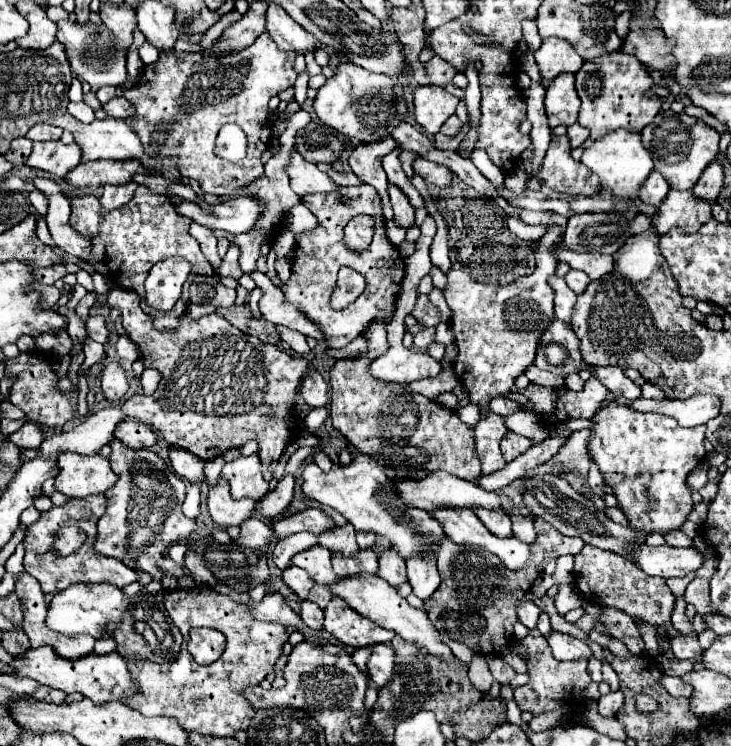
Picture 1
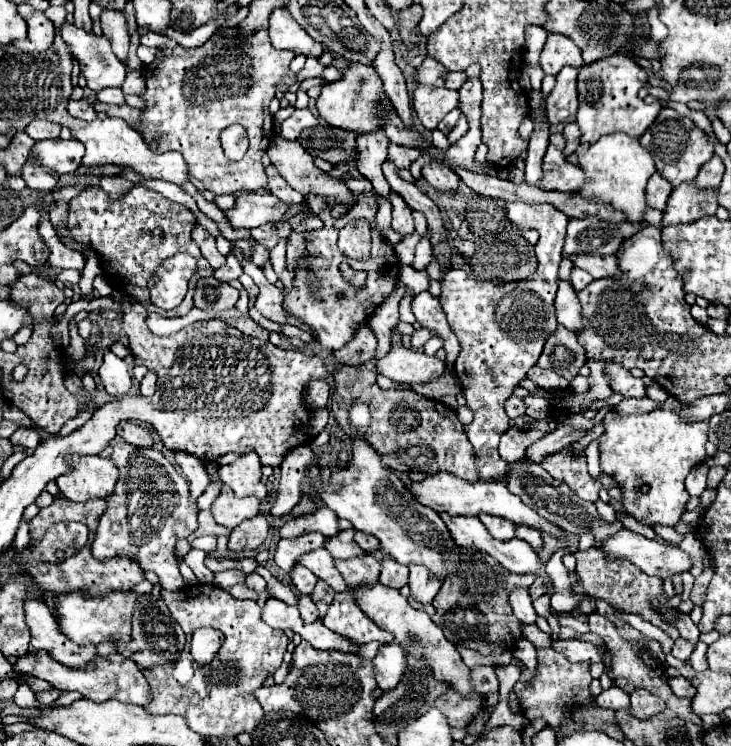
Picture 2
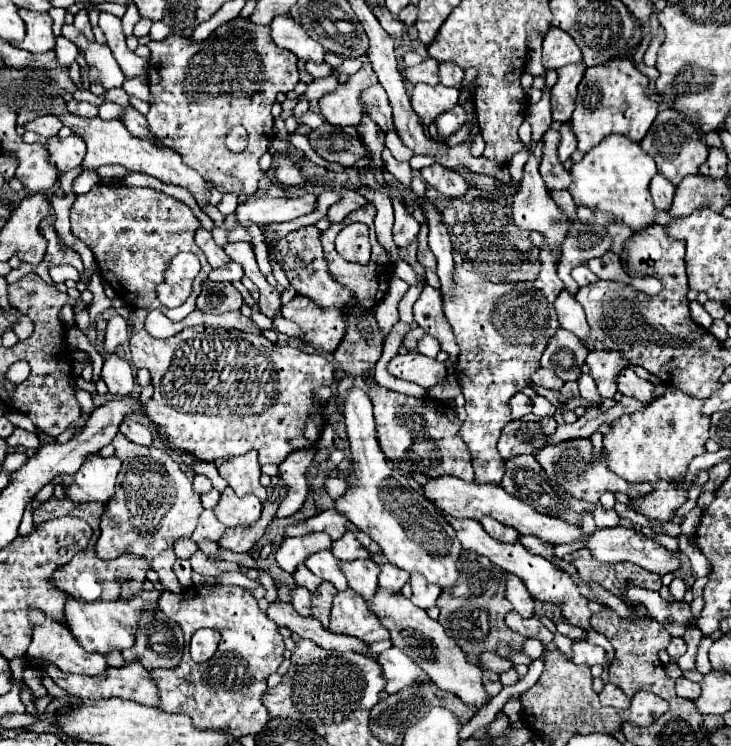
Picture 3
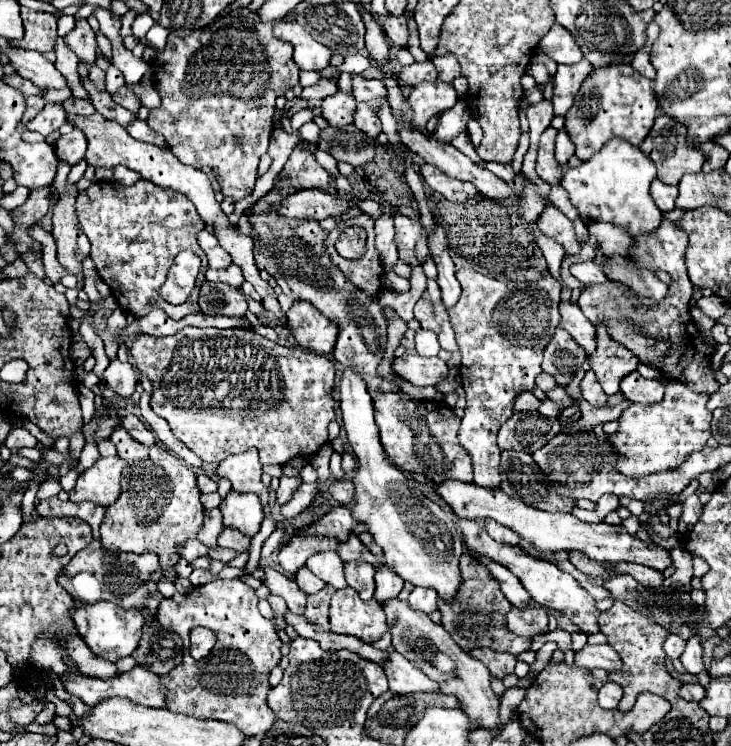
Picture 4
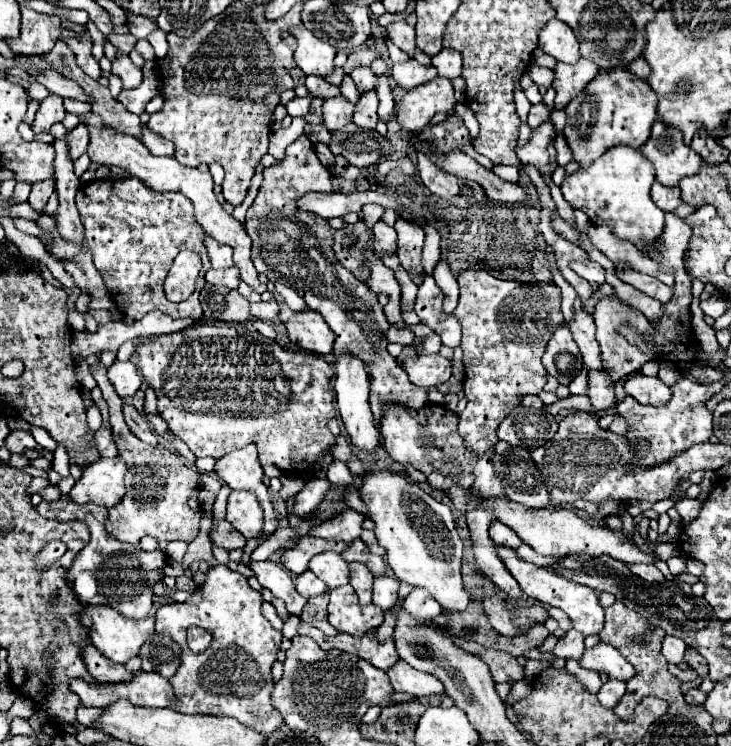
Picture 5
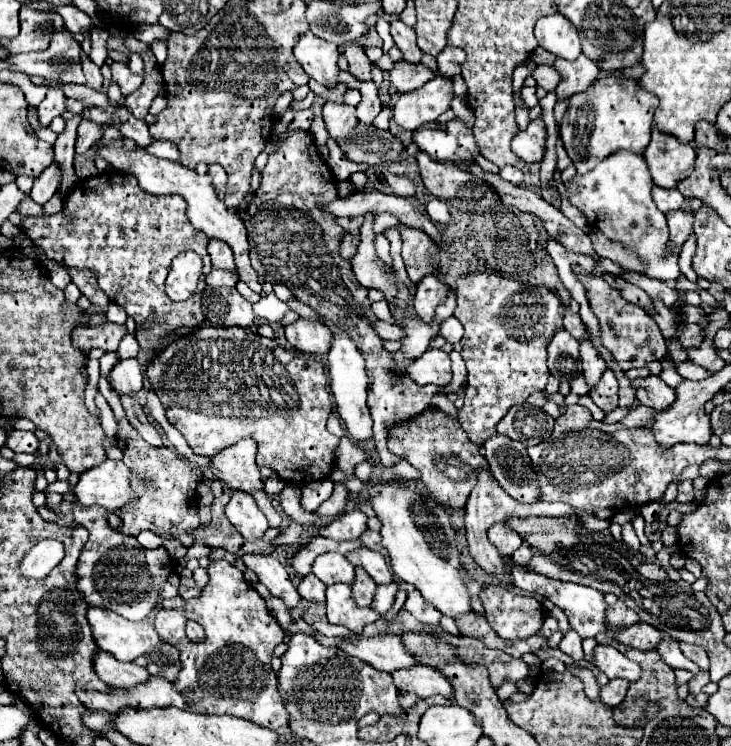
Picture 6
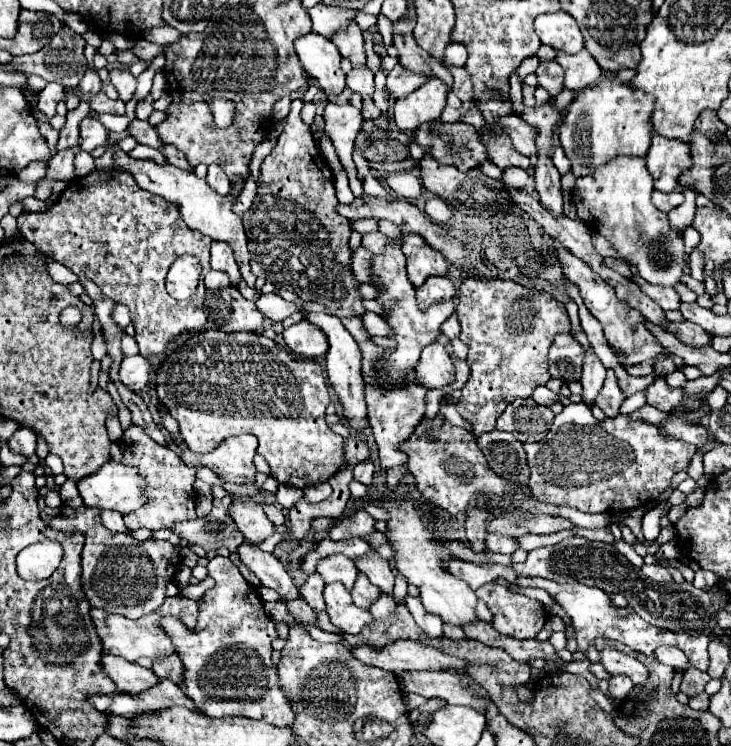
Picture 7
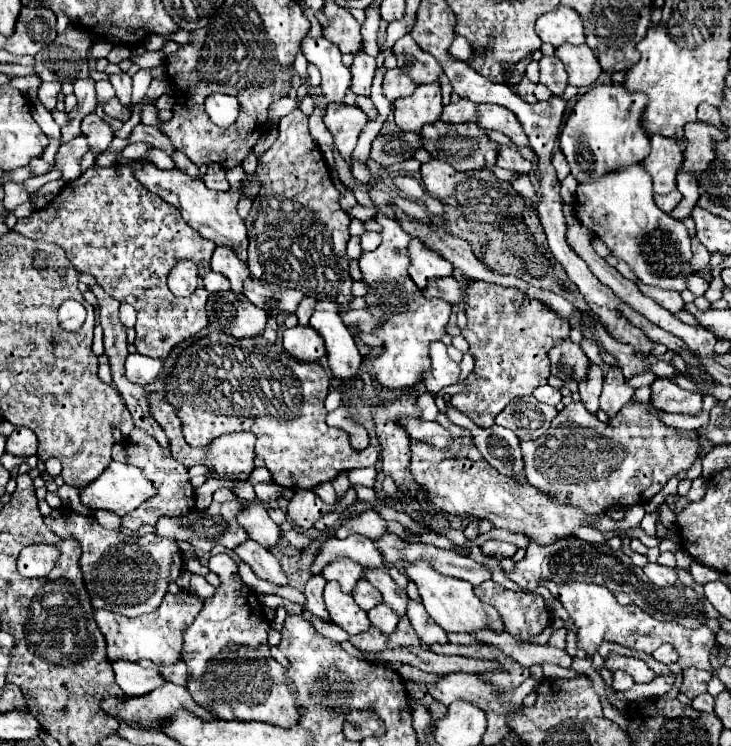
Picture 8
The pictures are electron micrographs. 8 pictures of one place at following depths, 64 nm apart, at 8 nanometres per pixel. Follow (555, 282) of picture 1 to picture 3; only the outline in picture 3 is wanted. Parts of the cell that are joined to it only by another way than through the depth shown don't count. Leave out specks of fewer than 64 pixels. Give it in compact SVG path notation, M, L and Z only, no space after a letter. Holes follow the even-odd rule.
M562 288L560 296L556 298L556 312L558 312L558 322L562 328L574 332L582 342L588 338L590 326L586 324L584 310L576 302L576 298L568 292L568 288Z

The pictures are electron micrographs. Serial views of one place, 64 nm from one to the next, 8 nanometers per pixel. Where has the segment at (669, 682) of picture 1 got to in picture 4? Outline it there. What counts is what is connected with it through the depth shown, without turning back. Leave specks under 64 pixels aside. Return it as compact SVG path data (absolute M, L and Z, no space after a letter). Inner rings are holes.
M682 684L680 686L680 696L684 700L694 700L700 702L704 698L704 688L700 684Z

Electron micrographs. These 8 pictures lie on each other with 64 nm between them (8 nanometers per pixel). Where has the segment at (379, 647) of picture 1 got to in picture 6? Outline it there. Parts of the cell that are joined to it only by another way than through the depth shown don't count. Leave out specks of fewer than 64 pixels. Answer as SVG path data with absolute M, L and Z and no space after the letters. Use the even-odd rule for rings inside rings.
M428 666L400 668L400 672L392 672L392 680L400 692L414 692L420 698L430 698L434 694L452 698L452 686L448 684L448 678L440 676L440 672Z

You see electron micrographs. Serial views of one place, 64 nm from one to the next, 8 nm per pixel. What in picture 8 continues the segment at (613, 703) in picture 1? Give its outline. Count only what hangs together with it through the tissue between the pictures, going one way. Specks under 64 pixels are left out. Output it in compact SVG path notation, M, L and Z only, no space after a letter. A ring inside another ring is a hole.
M616 672L616 674L614 674L612 688L614 688L616 692L626 692L626 690L630 690L632 686L634 686L634 680L632 680L632 676L628 676L626 672Z

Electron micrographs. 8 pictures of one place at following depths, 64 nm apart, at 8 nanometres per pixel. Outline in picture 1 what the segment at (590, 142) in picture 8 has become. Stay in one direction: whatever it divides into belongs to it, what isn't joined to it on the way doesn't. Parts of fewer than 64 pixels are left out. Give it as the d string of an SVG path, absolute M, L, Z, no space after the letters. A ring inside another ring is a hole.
M620 50L608 56L598 56L596 60L586 60L574 76L576 90L582 100L578 122L588 126L592 140L602 138L616 128L640 132L662 108L662 98L654 92L650 72L644 68L644 64L640 64L640 60L636 60L636 56L624 54Z

